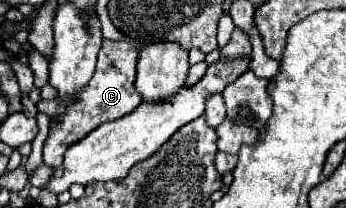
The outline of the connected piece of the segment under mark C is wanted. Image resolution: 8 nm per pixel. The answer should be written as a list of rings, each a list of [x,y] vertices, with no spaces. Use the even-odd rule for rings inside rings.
[[[103,39],[95,72],[77,99],[53,99],[45,101],[41,99],[37,103],[37,109],[45,113],[51,121],[49,127],[49,137],[43,147],[43,163],[47,167],[59,167],[63,153],[67,151],[69,145],[81,141],[89,131],[97,129],[105,121],[115,121],[127,113],[131,113],[143,99],[137,95],[135,89],[135,61],[137,61],[137,49],[129,41],[113,41],[113,39]]]

